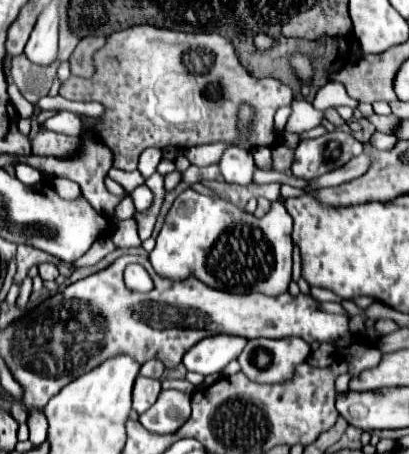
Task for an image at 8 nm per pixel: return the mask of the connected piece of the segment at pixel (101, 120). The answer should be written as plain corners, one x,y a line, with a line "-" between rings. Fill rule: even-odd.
132,25
132,27
126,27
118,33
114,33
106,45
102,49
98,49
94,53
94,69
96,73
92,75
92,79
80,79
80,85
76,87
62,87
60,89
60,95
66,97
66,99
74,99
74,101
96,101
100,105
104,105
104,113
98,117
98,123
94,125
94,133
98,135
98,139
112,151
114,155
114,167
116,169
124,169
124,171
134,171
138,167
138,157
140,153
146,149
146,147
158,147
158,149
164,149
164,147
178,147
178,149
190,149
190,147
196,147
196,145
204,145
204,143
216,143
216,141
232,141
234,137
238,137
236,133
236,127
234,127
234,119
236,119
236,109
242,105
242,103
250,103
256,107
256,119
254,119
254,145
260,145
260,147
270,147
274,145
276,141
276,135
274,135
274,113
282,107
282,105
290,105
292,103
292,89
276,79
254,79
238,61
236,53
234,53
234,47
230,45
230,41
226,41
222,35
218,33
196,33
196,35
188,35
188,33
180,33
180,31
170,31
170,29
158,29
158,27
152,27
152,25
-
196,57
198,59
206,59
206,57
212,57
208,61
208,65
204,65
206,61
202,61
202,65
196,65

